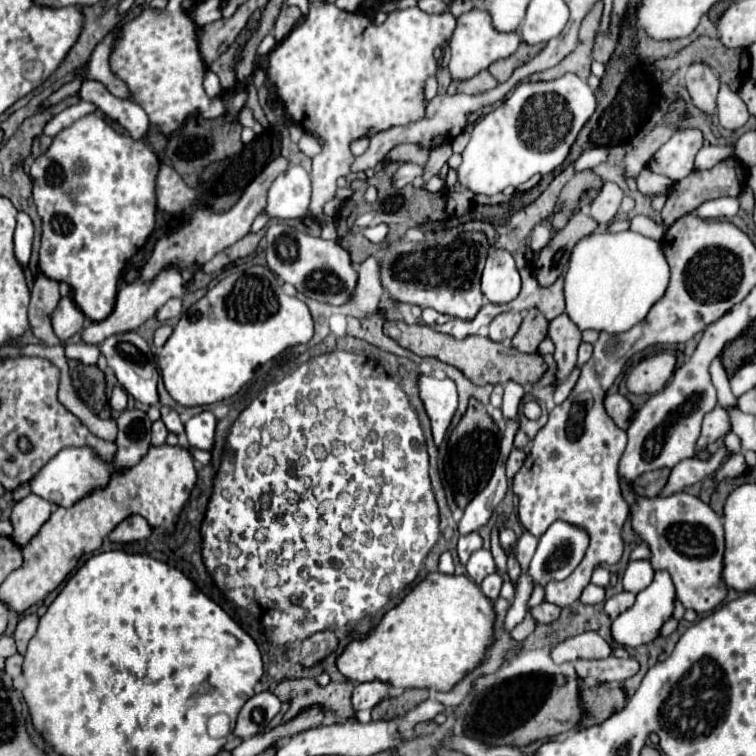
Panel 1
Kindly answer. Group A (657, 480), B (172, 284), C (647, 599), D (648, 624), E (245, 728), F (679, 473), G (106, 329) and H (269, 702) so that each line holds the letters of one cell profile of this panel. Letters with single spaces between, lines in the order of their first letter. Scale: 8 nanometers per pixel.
A
B G
C D
E H
F

